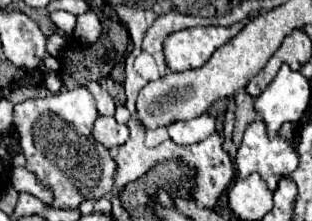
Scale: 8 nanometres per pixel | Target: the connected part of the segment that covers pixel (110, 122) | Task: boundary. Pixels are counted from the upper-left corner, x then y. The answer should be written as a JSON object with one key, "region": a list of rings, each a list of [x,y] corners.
{"region":[[[97,117],[93,125],[93,137],[107,149],[123,145],[129,139],[127,125],[119,125],[115,117]]]}

